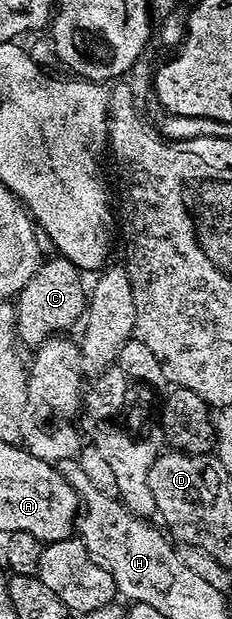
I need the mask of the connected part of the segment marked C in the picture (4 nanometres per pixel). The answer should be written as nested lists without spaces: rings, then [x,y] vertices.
[[[53,257],[39,265],[32,280],[28,280],[28,284],[24,284],[24,288],[16,295],[16,338],[19,343],[27,342],[30,348],[37,348],[51,336],[66,332],[74,321],[77,323],[83,317],[86,309],[88,294],[84,286],[82,290],[78,267],[64,257]]]

